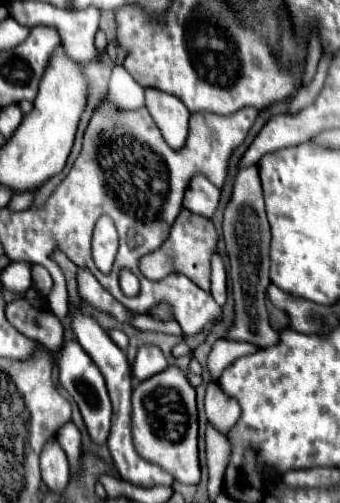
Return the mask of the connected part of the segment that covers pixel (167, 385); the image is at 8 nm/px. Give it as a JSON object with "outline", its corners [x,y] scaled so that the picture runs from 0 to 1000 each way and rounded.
{"outline":[[[494,730],[394,769],[388,873],[418,913],[488,932],[518,956],[547,964],[576,964],[588,956],[576,777],[535,734]]]}

